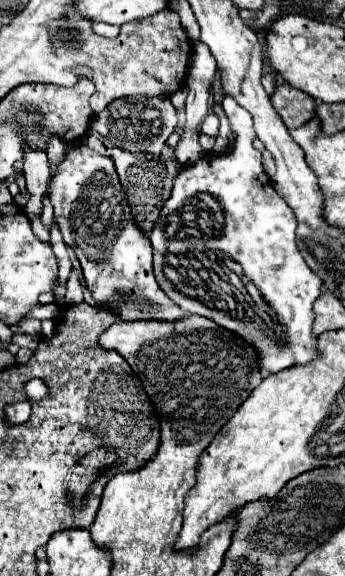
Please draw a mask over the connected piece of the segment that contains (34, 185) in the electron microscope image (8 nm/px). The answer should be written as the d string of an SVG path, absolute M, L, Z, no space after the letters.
M25 149L23 171L25 171L25 179L27 179L27 191L31 193L31 197L23 209L29 215L29 219L35 219L43 213L43 195L45 195L45 187L47 187L49 175L51 175L49 159L47 159L45 151Z

